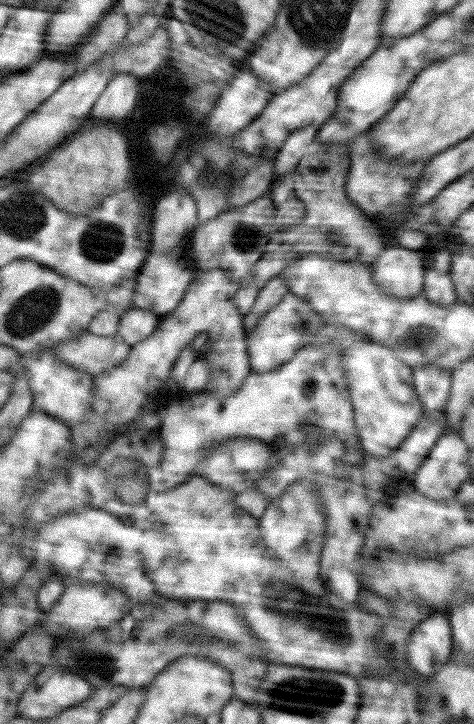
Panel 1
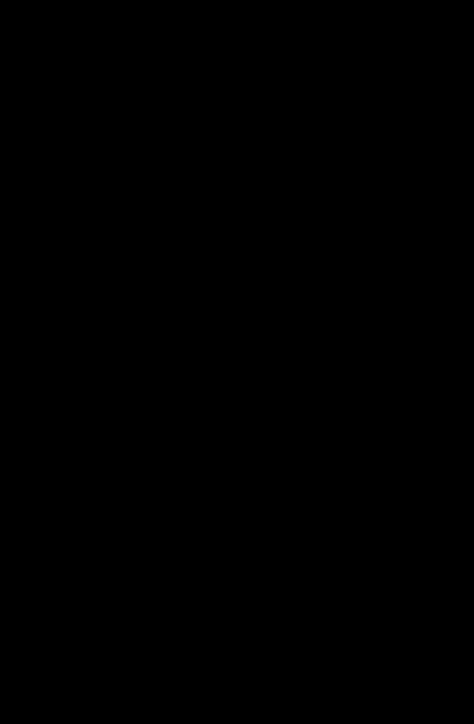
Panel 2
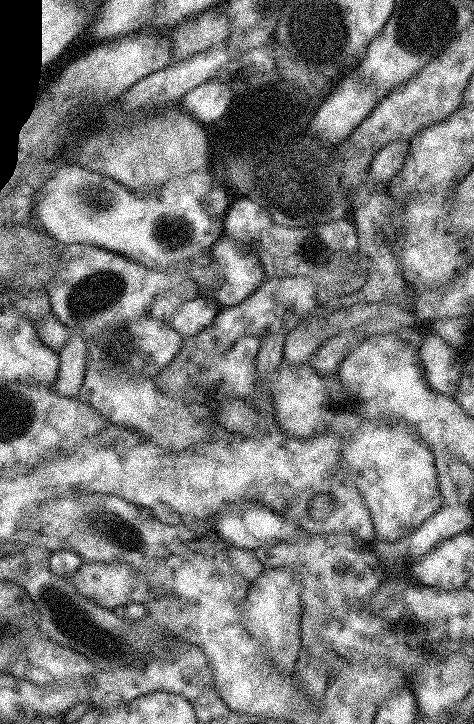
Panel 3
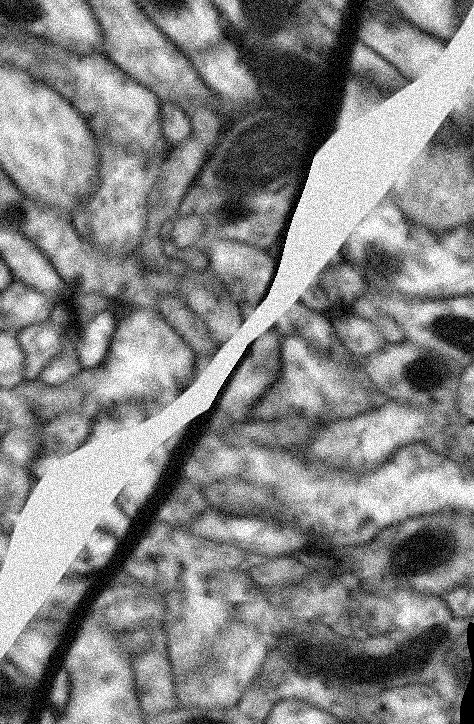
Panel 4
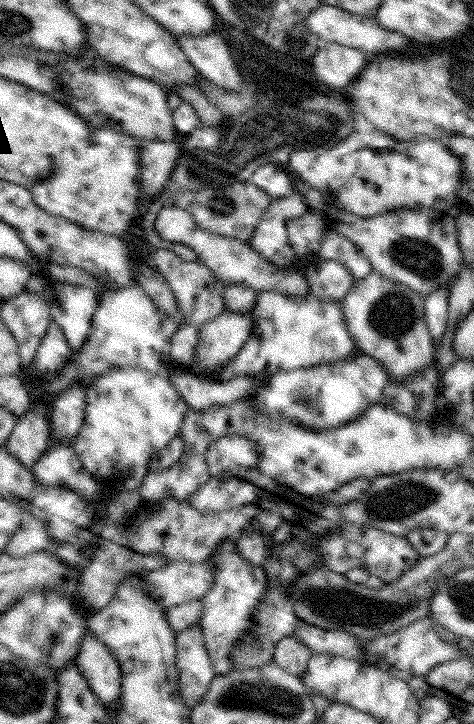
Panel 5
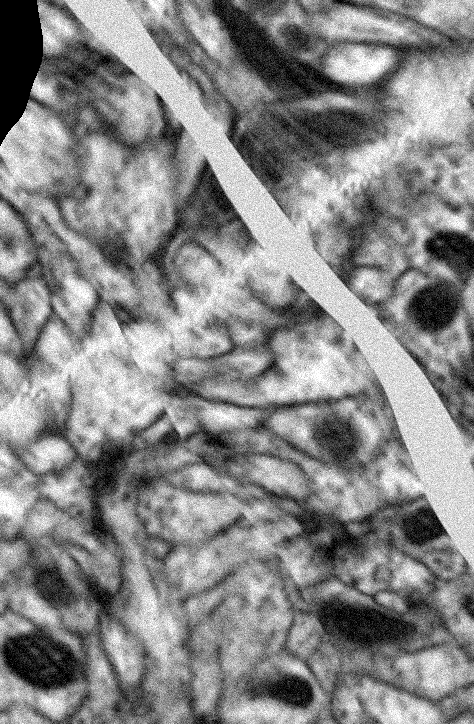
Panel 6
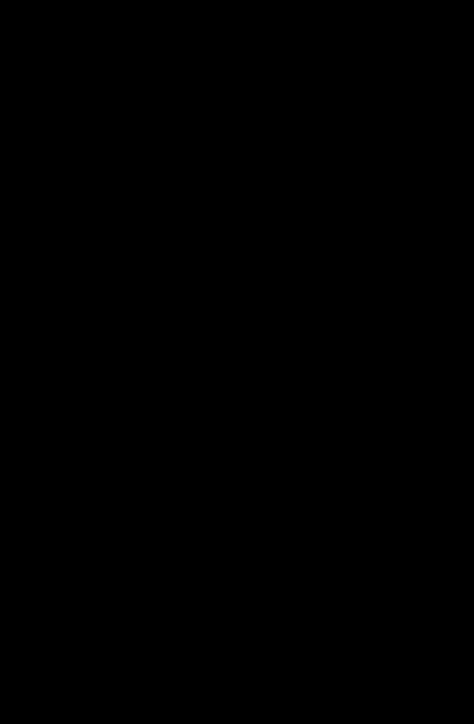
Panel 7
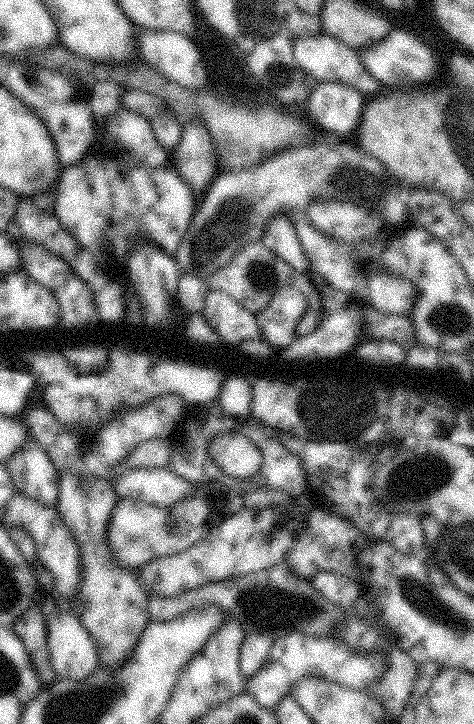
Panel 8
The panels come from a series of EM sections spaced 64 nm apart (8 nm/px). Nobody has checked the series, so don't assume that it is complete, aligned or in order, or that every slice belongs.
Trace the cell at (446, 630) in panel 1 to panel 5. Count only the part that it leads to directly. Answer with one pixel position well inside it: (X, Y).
(102, 676)

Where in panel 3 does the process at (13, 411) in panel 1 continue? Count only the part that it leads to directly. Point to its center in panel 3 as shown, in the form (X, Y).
(75, 355)

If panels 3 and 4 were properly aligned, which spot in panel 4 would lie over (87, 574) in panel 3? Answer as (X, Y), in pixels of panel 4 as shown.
(439, 612)

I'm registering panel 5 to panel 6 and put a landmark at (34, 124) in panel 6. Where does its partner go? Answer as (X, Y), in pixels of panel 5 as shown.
(33, 111)

